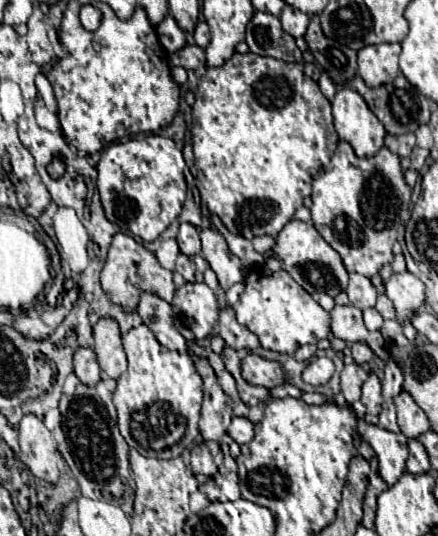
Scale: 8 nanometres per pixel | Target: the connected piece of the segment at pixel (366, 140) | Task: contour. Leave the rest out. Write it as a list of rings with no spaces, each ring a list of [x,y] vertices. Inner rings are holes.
[[[353,88],[337,90],[333,104],[335,130],[341,140],[349,142],[357,156],[373,156],[385,138],[385,128],[369,110],[363,96]]]

